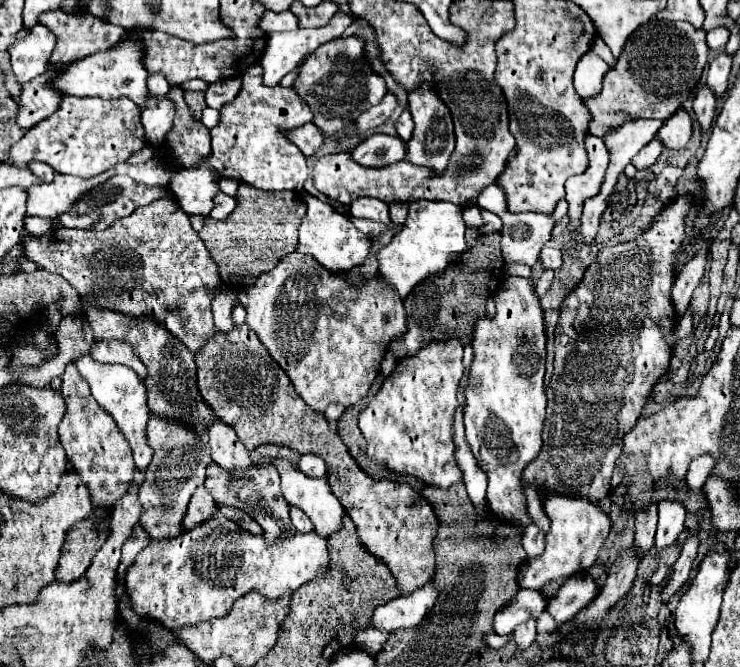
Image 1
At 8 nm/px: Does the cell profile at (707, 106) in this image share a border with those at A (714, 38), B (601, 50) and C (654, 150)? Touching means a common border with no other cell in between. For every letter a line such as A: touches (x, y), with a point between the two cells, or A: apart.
A: apart
B: apart
C: apart

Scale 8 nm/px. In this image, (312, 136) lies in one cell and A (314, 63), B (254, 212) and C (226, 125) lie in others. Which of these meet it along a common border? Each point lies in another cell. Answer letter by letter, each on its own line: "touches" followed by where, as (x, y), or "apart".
A: touches (318, 127)
B: apart
C: touches (292, 141)

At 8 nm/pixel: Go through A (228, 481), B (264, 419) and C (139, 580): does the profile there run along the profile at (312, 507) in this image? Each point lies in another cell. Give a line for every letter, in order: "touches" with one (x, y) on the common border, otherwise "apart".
A: touches (279, 478)
B: touches (335, 495)
C: touches (319, 535)

